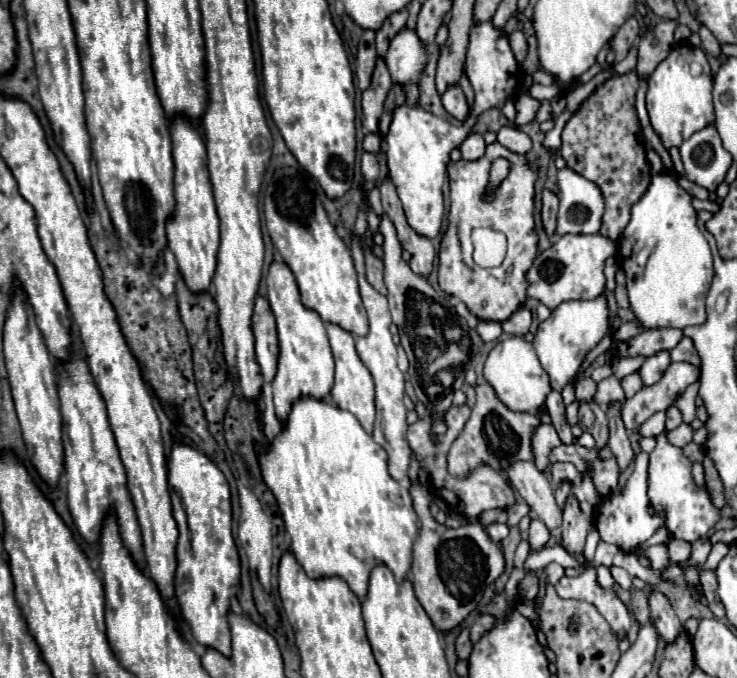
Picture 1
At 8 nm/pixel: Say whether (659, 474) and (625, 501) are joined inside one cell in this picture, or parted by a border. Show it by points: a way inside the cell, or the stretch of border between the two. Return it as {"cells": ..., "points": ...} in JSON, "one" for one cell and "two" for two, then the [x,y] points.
{"cells":"two","points":[[649,453],[648,494],[653,504],[652,510],[665,512],[665,527]]}

